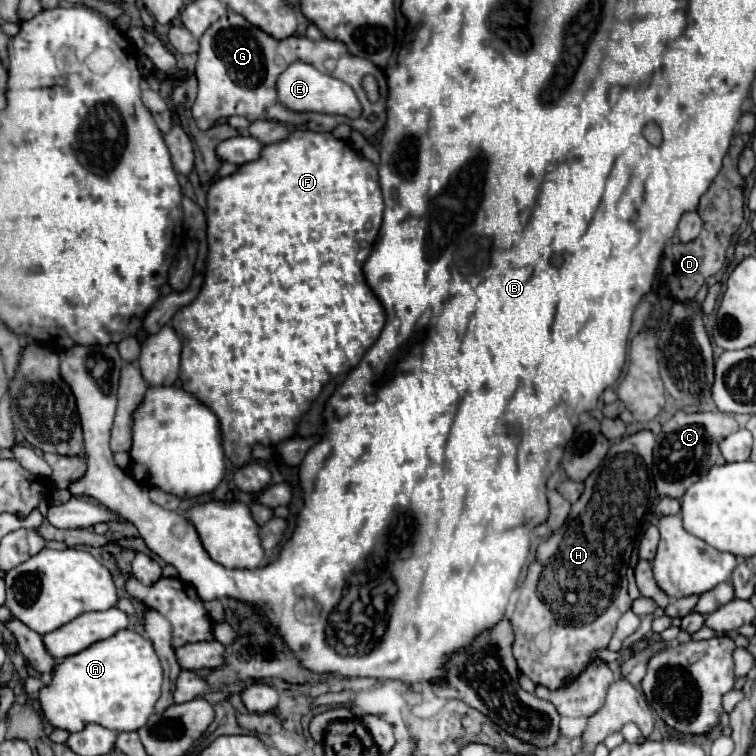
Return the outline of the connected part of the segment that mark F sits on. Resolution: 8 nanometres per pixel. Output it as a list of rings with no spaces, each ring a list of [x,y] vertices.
[[[302,128],[290,130],[288,138],[282,142],[266,144],[260,152],[260,158],[254,162],[242,164],[234,174],[226,178],[218,178],[212,182],[206,194],[206,218],[208,218],[208,262],[204,272],[204,284],[196,300],[184,308],[180,308],[172,318],[172,327],[182,342],[180,360],[180,384],[182,388],[198,398],[204,406],[208,406],[220,420],[222,430],[222,446],[224,454],[230,458],[234,466],[244,466],[252,458],[254,444],[278,444],[294,434],[298,418],[310,408],[312,400],[320,394],[322,386],[330,380],[330,376],[348,372],[354,368],[362,354],[376,342],[380,336],[386,314],[378,298],[370,292],[362,264],[372,252],[374,240],[382,226],[384,200],[378,184],[378,168],[354,152],[344,140],[334,138],[330,132],[310,132]]]

